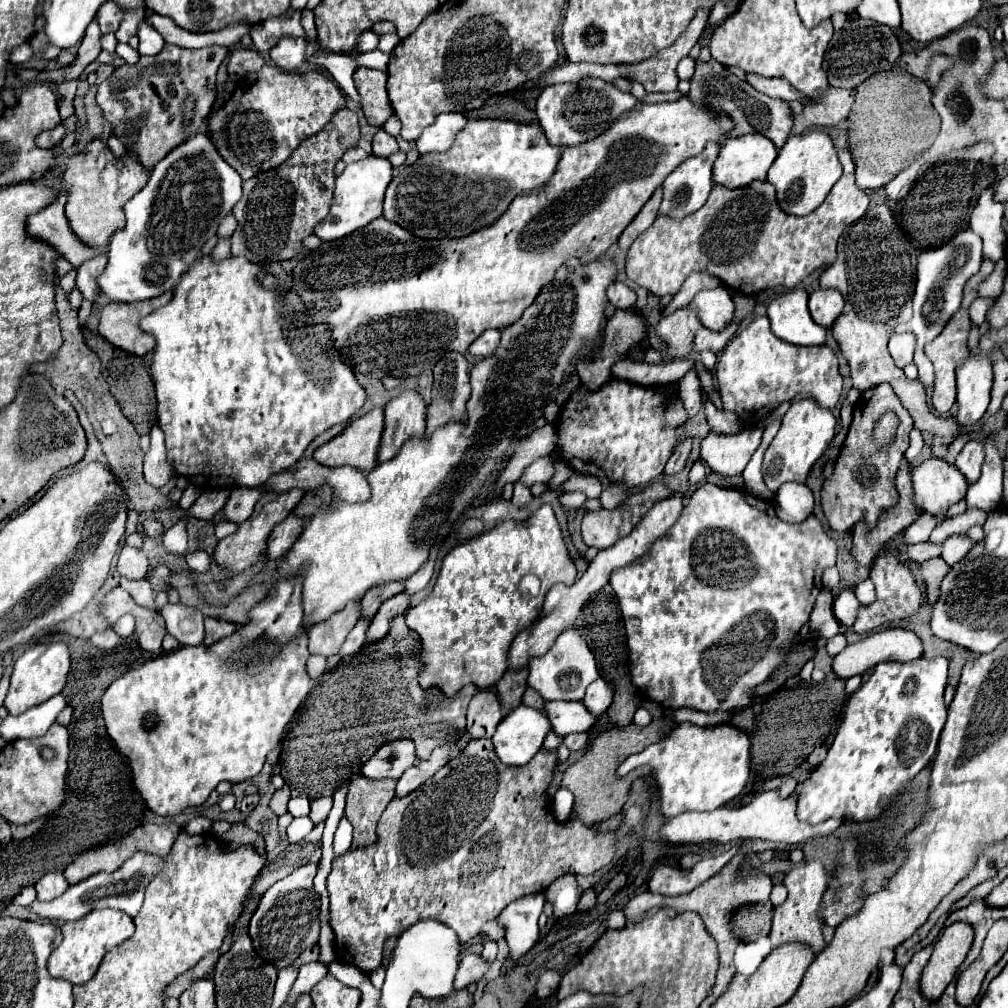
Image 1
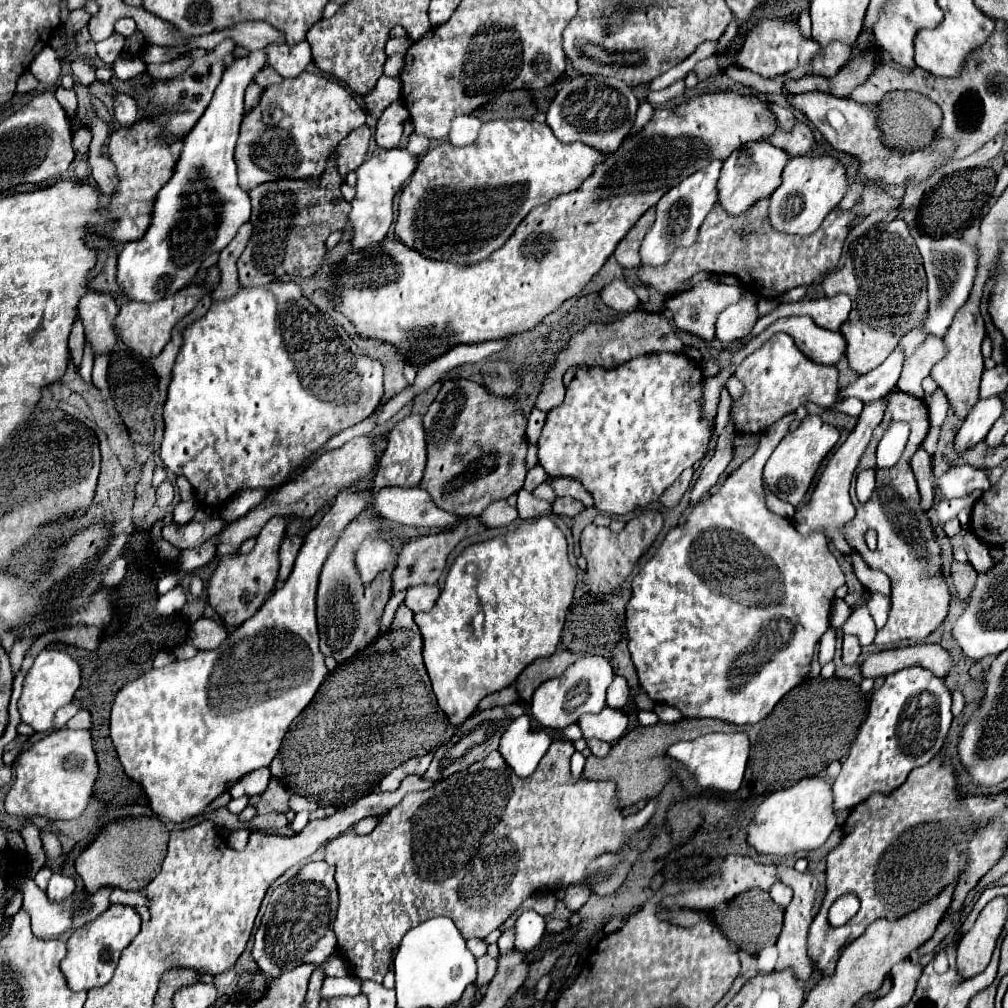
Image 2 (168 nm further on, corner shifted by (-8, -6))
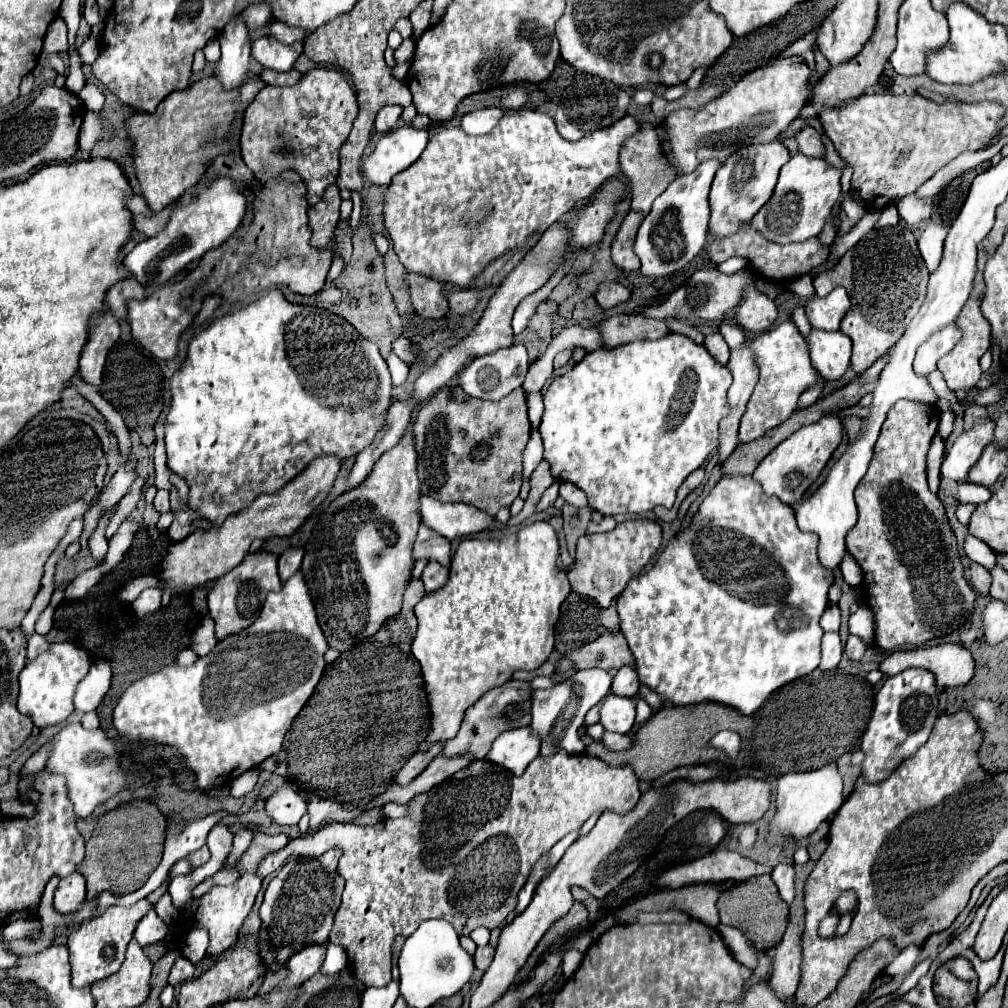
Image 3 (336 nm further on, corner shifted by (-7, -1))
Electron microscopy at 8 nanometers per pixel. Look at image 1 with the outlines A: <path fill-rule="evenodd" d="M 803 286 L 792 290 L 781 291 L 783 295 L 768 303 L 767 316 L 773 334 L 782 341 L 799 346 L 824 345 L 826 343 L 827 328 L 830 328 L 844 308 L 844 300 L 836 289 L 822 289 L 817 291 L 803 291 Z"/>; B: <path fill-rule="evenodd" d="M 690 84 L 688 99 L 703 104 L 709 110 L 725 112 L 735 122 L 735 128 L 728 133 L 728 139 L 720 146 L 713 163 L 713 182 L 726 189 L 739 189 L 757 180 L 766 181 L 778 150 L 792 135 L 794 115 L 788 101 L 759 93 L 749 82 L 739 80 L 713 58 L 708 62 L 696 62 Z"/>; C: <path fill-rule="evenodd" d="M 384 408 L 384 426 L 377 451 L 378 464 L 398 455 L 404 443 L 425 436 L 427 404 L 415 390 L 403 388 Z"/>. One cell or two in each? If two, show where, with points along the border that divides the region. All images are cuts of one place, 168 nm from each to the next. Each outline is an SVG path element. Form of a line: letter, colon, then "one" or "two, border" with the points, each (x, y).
A: two, border (809, 291), (807, 294), (808, 313), (816, 322), (826, 328)
B: two, border (728, 137), (758, 132), (766, 136), (777, 150)
C: one

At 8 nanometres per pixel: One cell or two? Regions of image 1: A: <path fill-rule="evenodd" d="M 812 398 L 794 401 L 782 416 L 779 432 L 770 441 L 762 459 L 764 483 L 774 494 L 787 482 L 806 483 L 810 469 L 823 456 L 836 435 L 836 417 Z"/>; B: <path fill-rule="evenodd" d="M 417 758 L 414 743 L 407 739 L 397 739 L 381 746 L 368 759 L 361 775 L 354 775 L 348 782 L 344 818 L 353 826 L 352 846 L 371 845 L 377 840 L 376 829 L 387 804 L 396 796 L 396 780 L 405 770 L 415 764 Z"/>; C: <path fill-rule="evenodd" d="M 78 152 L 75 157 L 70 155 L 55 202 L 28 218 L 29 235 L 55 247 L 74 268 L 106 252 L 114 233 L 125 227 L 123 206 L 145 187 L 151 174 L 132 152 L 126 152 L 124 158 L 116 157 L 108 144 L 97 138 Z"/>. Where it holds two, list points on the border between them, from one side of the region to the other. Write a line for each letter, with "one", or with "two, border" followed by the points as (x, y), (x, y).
A: one
B: two, border (362, 774), (374, 779), (388, 777), (395, 780)
C: two, border (61, 189), (67, 193), (64, 213), (72, 232), (91, 246), (102, 245), (106, 249)

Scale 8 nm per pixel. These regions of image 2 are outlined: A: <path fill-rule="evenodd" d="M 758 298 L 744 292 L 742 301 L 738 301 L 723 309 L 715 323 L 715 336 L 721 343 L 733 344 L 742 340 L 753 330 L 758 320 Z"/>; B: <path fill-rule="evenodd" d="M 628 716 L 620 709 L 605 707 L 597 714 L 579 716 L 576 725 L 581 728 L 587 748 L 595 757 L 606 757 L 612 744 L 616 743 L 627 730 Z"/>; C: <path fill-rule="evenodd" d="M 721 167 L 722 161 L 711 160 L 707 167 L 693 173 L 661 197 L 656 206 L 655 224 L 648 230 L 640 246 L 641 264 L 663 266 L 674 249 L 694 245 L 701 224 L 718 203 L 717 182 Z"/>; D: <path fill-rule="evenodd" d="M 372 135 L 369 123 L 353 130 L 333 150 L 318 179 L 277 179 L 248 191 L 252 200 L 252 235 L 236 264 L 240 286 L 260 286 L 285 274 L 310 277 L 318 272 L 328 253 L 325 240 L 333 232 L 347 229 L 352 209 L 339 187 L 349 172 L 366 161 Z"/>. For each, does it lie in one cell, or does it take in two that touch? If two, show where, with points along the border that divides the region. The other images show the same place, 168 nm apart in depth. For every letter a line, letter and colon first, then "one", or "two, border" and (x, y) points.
A: one
B: two, border (585, 739), (590, 737), (600, 738), (611, 744)
C: one
D: two, border (336, 150), (336, 166), (343, 180)

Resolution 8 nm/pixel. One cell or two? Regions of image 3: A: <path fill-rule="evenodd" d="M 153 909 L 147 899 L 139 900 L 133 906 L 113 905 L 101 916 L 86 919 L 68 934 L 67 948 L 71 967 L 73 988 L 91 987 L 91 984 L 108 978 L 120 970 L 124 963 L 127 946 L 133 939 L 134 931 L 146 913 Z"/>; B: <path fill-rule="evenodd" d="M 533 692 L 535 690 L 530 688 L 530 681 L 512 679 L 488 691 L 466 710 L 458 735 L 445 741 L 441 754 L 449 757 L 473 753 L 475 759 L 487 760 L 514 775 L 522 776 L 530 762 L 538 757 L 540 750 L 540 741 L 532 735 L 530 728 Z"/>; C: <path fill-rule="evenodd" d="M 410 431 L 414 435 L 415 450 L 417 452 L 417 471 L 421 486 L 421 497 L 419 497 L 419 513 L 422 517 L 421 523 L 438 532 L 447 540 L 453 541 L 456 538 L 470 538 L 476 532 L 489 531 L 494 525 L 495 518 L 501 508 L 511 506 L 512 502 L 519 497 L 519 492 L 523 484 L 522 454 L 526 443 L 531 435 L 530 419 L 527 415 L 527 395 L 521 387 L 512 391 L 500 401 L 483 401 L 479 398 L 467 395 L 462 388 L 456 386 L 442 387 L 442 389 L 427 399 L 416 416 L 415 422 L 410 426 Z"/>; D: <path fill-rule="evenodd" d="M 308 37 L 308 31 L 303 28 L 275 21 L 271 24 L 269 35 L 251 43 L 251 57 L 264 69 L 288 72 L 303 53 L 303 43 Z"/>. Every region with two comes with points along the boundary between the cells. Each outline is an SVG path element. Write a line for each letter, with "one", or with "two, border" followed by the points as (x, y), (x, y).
A: one
B: two, border (529, 726), (526, 725), (503, 731), (491, 743), (489, 750), (483, 758)
C: two, border (421, 495), (427, 495), (442, 502), (469, 503), (493, 517)
D: two, border (268, 35), (288, 44), (296, 41), (302, 43)

